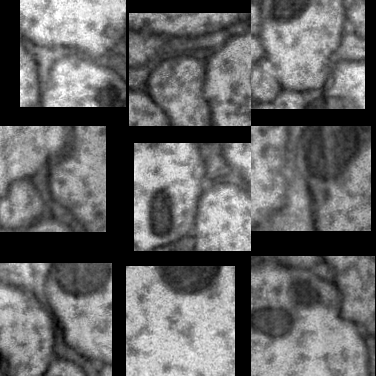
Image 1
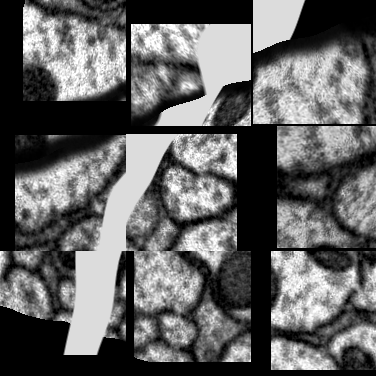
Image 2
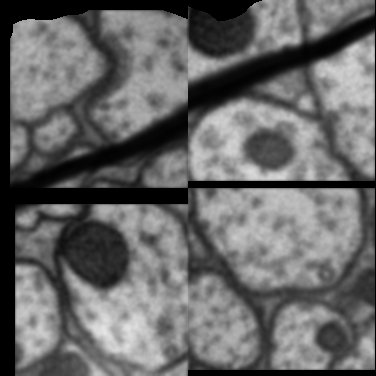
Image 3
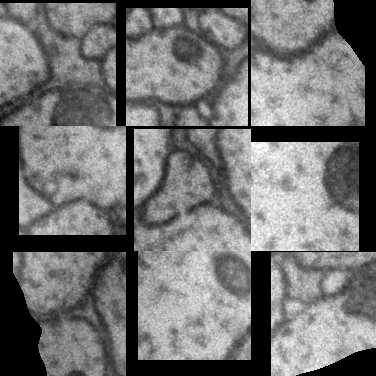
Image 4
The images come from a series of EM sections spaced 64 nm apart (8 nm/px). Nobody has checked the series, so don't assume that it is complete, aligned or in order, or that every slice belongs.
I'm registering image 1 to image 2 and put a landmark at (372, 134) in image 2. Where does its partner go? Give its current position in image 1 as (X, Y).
(36, 33)

